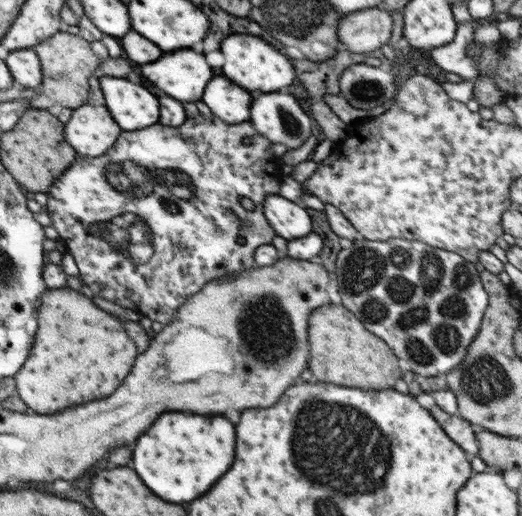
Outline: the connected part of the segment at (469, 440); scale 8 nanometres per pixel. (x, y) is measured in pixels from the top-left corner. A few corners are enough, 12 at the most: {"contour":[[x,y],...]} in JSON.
{"contour":[[445,412],[431,414],[463,451],[478,454],[479,441],[468,420]]}

